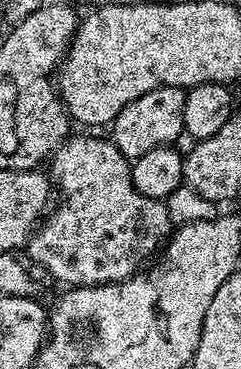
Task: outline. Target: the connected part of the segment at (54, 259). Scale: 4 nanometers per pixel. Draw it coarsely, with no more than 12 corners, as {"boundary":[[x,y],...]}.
{"boundary":[[112,139],[53,154],[29,239],[62,286],[125,281],[171,233]]}

